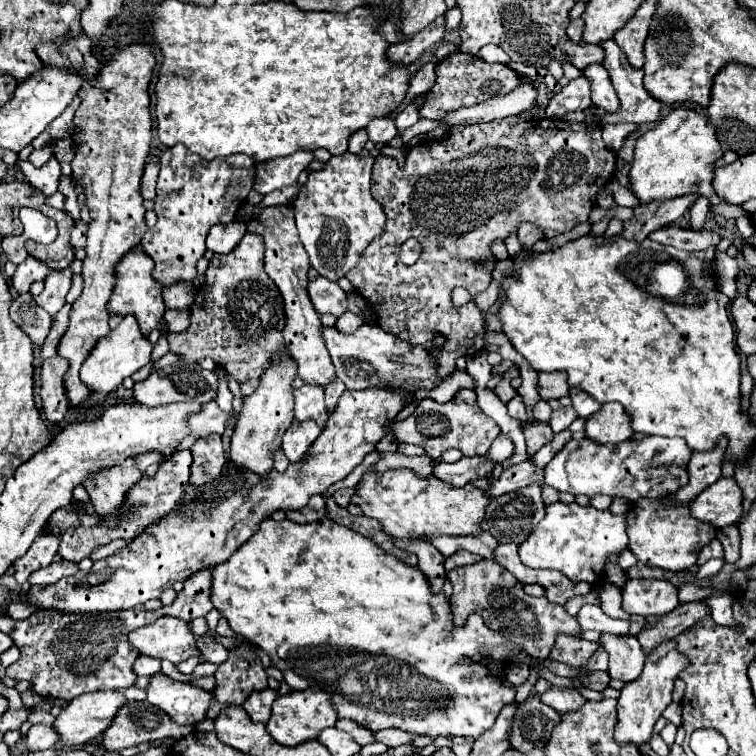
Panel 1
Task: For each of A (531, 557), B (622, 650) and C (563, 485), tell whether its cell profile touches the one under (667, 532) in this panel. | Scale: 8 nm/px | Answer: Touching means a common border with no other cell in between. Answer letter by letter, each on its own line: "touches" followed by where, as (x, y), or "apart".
A: touches (626, 531)
B: apart
C: touches (651, 497)

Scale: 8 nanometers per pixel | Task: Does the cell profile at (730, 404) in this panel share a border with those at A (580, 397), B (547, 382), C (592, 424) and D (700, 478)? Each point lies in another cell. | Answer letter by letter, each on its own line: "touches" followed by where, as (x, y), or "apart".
A: touches (587, 393)
B: touches (558, 370)
C: touches (624, 409)
D: touches (714, 445)

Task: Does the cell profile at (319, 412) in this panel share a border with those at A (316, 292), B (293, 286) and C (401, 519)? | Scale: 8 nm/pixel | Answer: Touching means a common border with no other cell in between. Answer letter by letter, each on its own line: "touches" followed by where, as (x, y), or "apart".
A: apart
B: touches (315, 382)
C: apart

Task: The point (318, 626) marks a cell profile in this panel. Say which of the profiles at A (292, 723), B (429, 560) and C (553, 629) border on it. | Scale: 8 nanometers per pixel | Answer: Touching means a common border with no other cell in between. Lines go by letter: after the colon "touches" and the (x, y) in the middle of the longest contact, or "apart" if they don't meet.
A: touches (324, 691)
B: touches (428, 582)
C: touches (483, 622)

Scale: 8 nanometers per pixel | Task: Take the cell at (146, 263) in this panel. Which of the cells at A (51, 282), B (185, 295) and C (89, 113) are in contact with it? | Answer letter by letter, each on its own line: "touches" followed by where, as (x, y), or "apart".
A: apart
B: touches (162, 297)
C: touches (115, 277)

